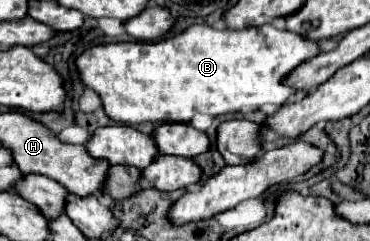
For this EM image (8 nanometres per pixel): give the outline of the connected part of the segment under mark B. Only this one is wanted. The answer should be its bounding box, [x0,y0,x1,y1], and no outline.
[75,25,319,125]

